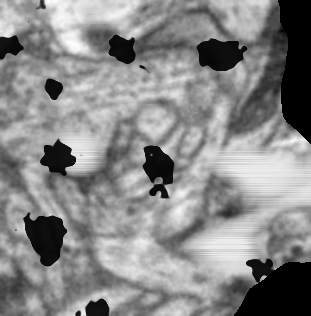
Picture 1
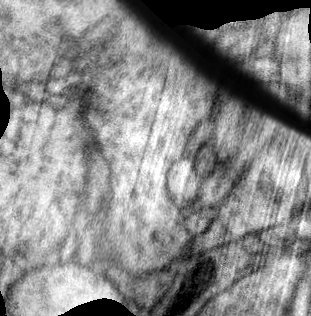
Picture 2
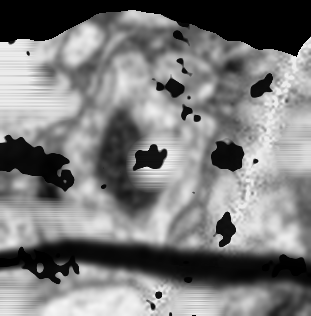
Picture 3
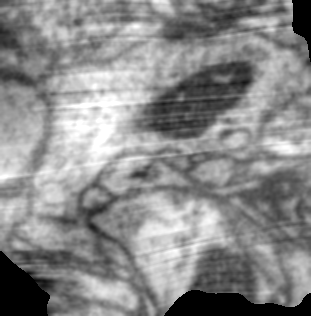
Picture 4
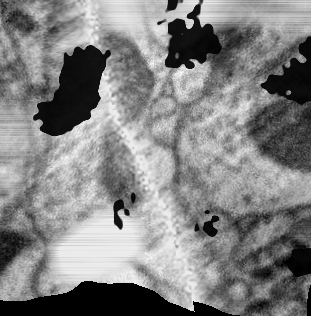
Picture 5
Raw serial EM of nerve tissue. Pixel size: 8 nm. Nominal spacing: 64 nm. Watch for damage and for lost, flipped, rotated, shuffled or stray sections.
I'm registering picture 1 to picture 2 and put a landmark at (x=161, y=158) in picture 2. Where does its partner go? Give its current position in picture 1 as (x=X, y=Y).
(x=130, y=100)

